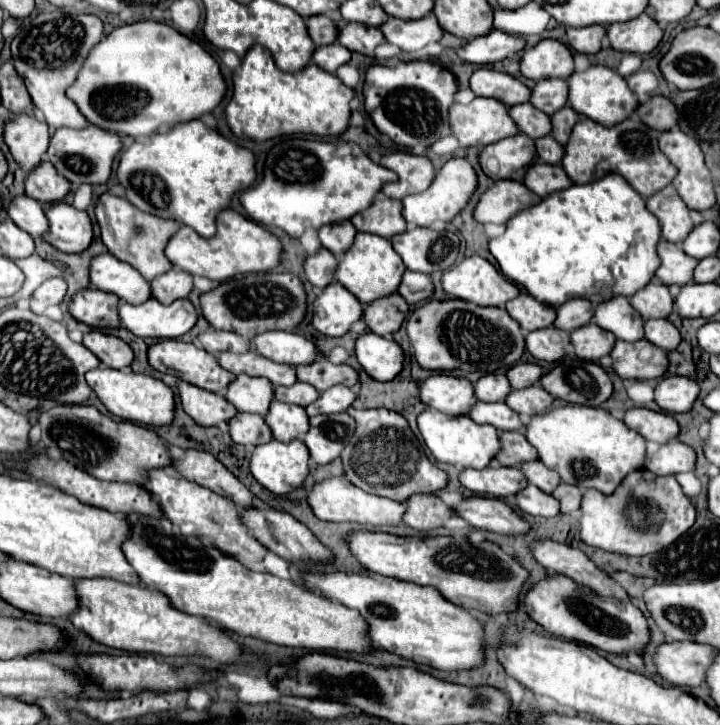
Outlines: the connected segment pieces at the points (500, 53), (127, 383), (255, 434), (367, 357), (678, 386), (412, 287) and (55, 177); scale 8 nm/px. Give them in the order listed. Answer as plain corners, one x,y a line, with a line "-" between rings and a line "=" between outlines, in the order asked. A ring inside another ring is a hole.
494,29
486,37
478,37
478,39
468,41
468,45
464,45
458,51
458,55
462,61
468,61
468,63
488,65
494,61
502,61
502,59
522,51
524,47
526,47
526,41
522,37
514,37
510,33
=
100,365
98,369
86,373
86,381
94,389
98,399
104,403
104,407
112,415
116,415
124,421
134,421
138,425
152,425
152,427
170,425
174,421
174,407
176,407
174,393
160,379
=
238,413
230,423
230,435
236,443
246,447
256,447
272,441
272,431
266,425
264,417
254,413
=
366,333
356,341
356,357
378,381
392,381
404,367
404,351
394,339
=
666,377
660,379
656,389
656,403
668,413
686,413
692,409
694,401
700,395
700,387
694,379
688,377
=
406,271
404,279
400,283
398,293
408,301
408,303
422,303
428,301
434,295
434,283
430,275
424,273
412,273
=
48,161
26,177
26,195
40,203
58,203
70,193
70,189
72,183
58,175
54,165

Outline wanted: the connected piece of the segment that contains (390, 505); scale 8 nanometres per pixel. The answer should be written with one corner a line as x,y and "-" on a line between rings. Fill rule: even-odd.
332,477
316,485
310,495
308,503
314,511
314,515
322,521
336,521
336,523
358,523
358,525
368,525
368,527
382,527
382,525
400,525
402,517
406,513
406,505
384,499
378,495
370,495
362,491
360,487
354,487
346,477

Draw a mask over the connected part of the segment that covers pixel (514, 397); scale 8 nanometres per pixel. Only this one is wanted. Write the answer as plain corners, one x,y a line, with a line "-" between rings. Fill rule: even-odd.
532,385
520,391
512,391
504,401
510,409
520,413
522,417
534,417
544,413
554,403
554,397
546,393
540,385

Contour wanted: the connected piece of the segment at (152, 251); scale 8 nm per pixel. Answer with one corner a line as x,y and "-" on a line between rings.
104,193
96,203
96,219
102,231
102,241
108,247
108,251
120,261
126,261
134,269
138,269
146,281
152,281
154,277
172,269
172,261
164,255
164,249
170,237
180,229
176,221
154,217
142,211
138,211
138,221
136,221
136,207
124,197
116,197
110,193

